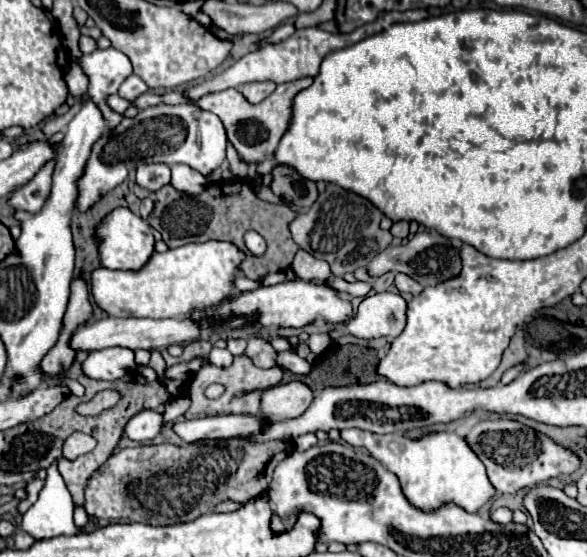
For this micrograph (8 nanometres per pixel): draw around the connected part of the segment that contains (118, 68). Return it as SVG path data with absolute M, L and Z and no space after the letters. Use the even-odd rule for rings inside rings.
M106 48L106 50L94 50L92 54L86 54L76 60L82 70L88 74L90 84L88 84L88 94L86 98L92 98L104 114L104 118L110 122L110 128L120 122L120 114L114 114L106 106L106 96L118 92L120 84L132 76L132 62L130 58L116 50L116 48Z

